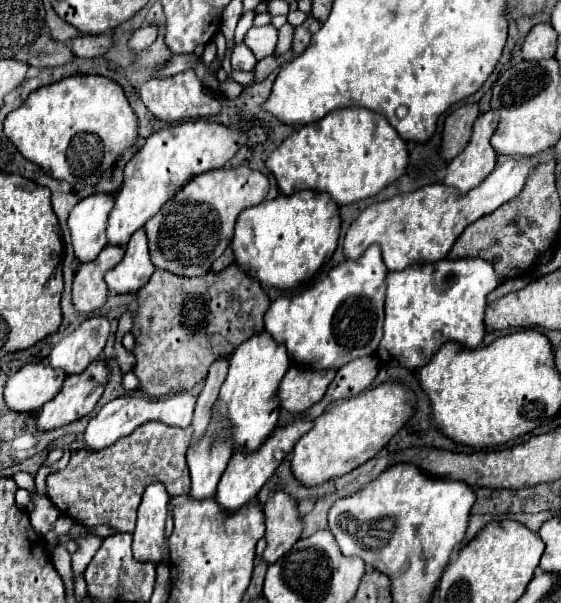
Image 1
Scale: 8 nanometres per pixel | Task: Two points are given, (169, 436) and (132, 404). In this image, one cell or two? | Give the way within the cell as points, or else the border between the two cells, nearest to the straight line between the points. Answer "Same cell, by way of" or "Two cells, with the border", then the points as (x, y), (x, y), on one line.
Two cells, with the border (133, 431), (136, 431), (137, 427), (141, 427), (141, 425), (151, 421), (165, 423), (165, 425), (170, 425), (171, 427), (188, 429)

